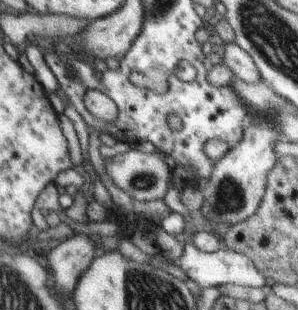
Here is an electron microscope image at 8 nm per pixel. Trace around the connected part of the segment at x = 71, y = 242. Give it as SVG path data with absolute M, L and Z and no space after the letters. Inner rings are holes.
M77 233L73 238L67 238L52 249L48 254L49 272L54 276L54 284L61 294L71 294L78 287L79 280L91 263L95 260L95 242L83 233Z

